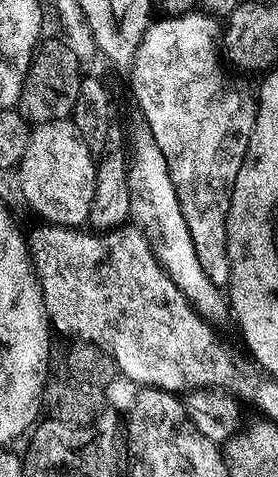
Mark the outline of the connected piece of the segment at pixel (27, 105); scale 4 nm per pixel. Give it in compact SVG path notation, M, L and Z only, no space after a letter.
M42 38L32 54L27 76L23 80L19 94L17 111L33 125L48 121L69 119L72 115L75 99L78 98L78 86L82 75L82 61L63 38Z

